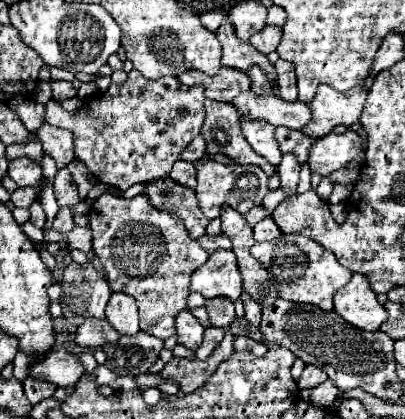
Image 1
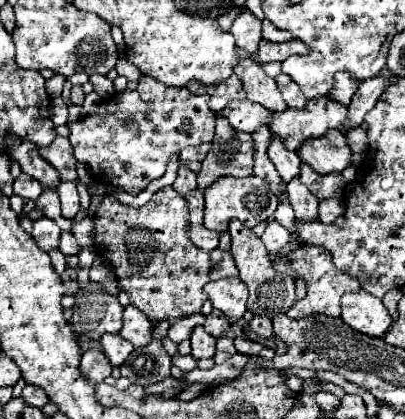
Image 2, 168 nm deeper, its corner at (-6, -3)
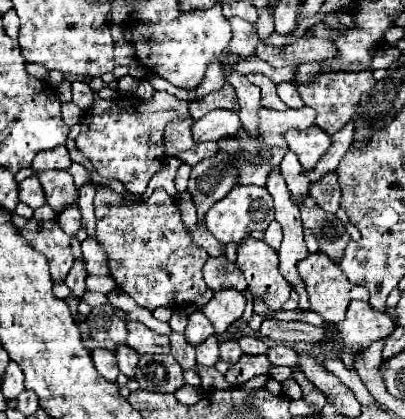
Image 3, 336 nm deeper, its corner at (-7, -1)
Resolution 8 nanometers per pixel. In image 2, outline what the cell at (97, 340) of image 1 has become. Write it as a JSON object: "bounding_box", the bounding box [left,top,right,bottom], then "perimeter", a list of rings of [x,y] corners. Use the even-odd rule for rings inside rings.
{"bounding_box":[100,334,134,366],"perimeter":[[[104,334],[100,338],[100,344],[102,344],[102,350],[106,352],[112,366],[122,366],[122,362],[126,362],[130,352],[134,350],[134,346],[118,334]]]}

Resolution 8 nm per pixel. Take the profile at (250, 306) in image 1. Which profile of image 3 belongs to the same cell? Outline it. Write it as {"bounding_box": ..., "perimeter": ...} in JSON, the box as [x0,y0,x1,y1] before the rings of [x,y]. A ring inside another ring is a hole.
{"bounding_box":[259,320,323,344],"perimeter":[[[263,320],[259,334],[263,338],[271,338],[275,342],[287,342],[287,344],[295,344],[295,342],[319,342],[323,338],[323,330],[315,328],[307,322],[281,322],[281,320]]]}

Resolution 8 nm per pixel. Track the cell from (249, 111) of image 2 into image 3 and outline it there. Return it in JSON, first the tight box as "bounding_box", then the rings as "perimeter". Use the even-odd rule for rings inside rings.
{"bounding_box":[191,110,241,142],"perimeter":[[[211,110],[207,116],[195,120],[191,132],[195,142],[219,140],[221,136],[235,136],[241,130],[239,114],[233,110]]]}

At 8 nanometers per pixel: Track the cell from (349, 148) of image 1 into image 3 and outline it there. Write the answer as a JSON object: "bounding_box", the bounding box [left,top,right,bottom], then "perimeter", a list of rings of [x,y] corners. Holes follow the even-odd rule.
{"bounding_box":[285,126,331,170],"perimeter":[[[311,126],[307,130],[285,132],[285,138],[287,138],[289,150],[293,150],[297,154],[297,158],[305,170],[313,170],[315,164],[319,162],[319,158],[331,146],[331,136],[317,126]]]}

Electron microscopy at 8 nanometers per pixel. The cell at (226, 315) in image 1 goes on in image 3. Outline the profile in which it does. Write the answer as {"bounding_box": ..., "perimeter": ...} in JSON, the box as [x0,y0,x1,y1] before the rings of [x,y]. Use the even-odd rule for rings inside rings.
{"bounding_box":[185,312,215,346],"perimeter":[[[193,312],[191,316],[189,316],[189,322],[187,322],[187,328],[185,328],[185,336],[187,336],[187,342],[189,344],[193,344],[193,346],[197,346],[197,344],[201,344],[207,336],[211,336],[211,334],[215,334],[215,328],[213,328],[213,324],[207,320],[207,316],[203,314],[203,312]]]}

